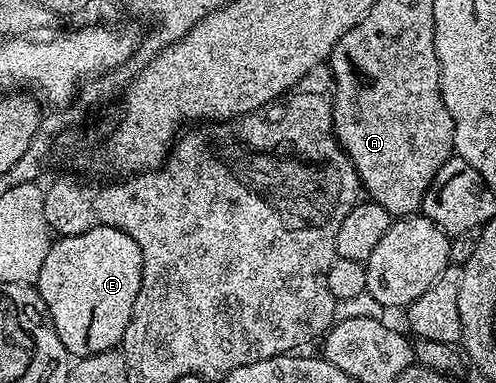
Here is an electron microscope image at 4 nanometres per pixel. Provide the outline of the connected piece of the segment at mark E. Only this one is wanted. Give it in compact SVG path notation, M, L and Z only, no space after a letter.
M93 228L84 234L75 236L64 236L55 239L48 250L48 258L44 258L44 266L40 266L40 278L37 282L37 290L48 314L54 323L56 334L60 334L60 342L69 350L71 357L81 358L83 356L95 356L101 352L115 351L121 345L124 338L124 330L128 330L128 322L132 318L132 306L136 306L136 294L140 294L140 282L142 281L142 251L128 234L124 234L115 228Z

